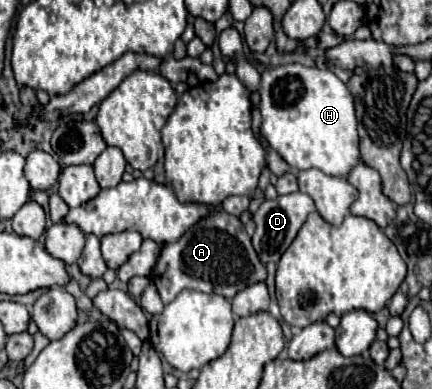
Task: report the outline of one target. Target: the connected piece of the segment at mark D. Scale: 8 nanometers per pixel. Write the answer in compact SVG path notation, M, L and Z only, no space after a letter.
M300 191L290 193L290 195L282 195L282 197L278 197L278 199L274 199L274 201L268 201L268 199L266 199L266 201L260 205L260 209L258 209L258 211L254 213L254 217L252 217L254 223L256 223L256 231L254 231L254 235L252 235L252 245L254 245L258 257L260 257L260 261L262 261L264 265L268 265L268 263L278 263L278 261L280 261L280 257L282 257L284 251L290 247L290 243L294 241L294 237L296 237L296 233L300 231L302 223L306 221L306 217L308 217L312 211L316 211L314 201L312 201L306 193L300 193Z

